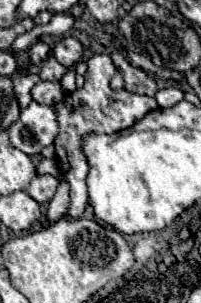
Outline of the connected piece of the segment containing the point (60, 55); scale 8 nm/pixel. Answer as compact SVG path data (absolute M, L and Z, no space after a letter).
M66 37L62 39L56 47L54 47L54 57L58 59L58 63L62 63L64 67L74 67L80 57L82 57L82 45L78 39L74 37Z

